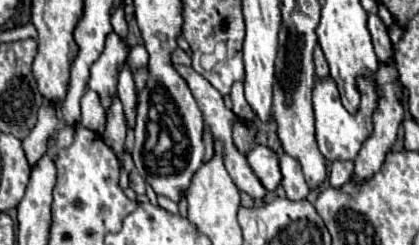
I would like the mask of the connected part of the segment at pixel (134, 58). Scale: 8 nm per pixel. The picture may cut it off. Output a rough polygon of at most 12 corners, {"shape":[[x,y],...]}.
{"shape":[[133,47],[129,53],[131,71],[147,65],[147,49]]}

